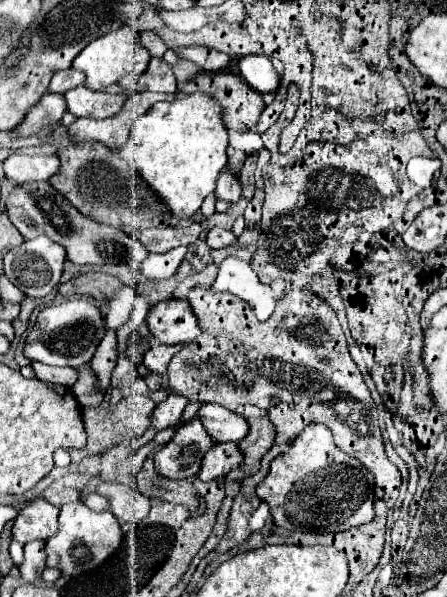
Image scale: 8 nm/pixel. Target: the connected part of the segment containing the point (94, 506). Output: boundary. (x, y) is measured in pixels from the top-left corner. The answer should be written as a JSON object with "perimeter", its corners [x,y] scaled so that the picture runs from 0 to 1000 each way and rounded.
{"perimeter":[[[197,827],[188,844],[192,844],[201,854],[210,854],[210,858],[233,858],[233,854],[246,851],[246,838],[228,834],[224,827]]]}

